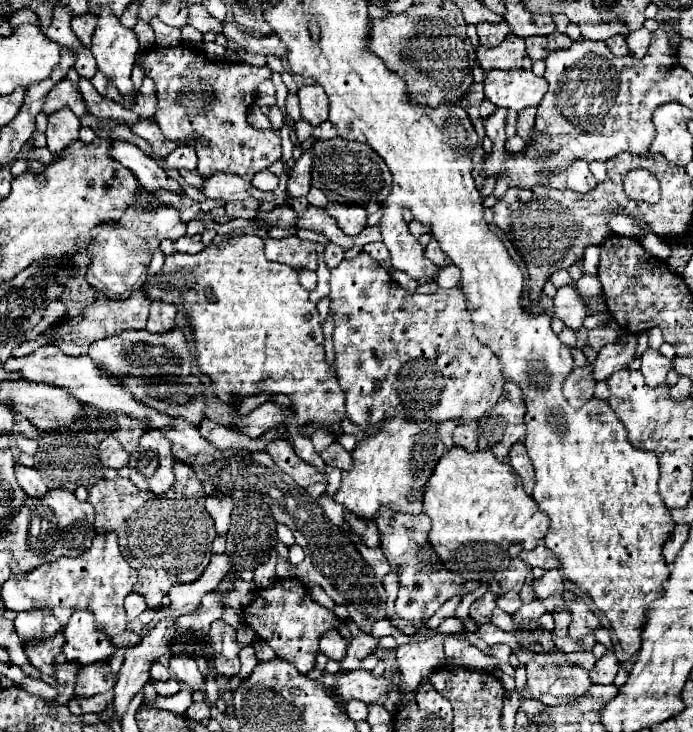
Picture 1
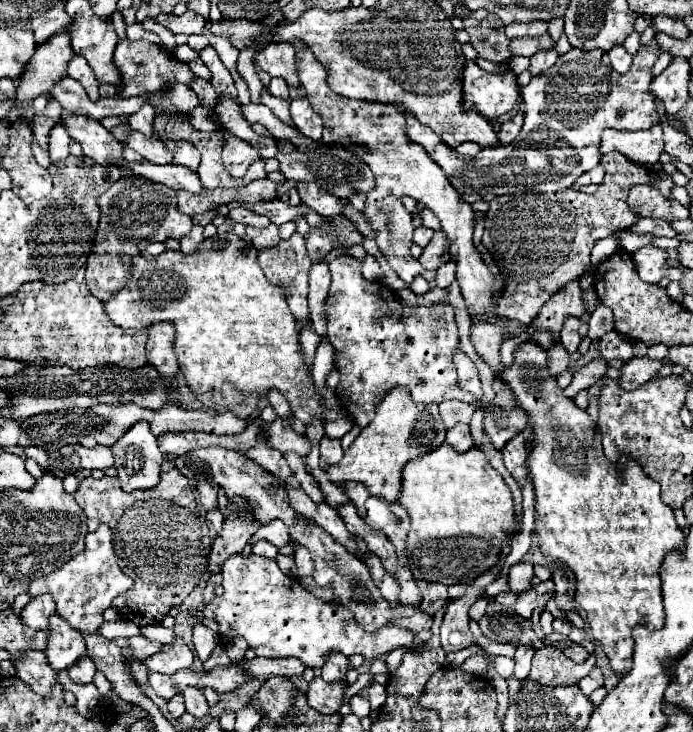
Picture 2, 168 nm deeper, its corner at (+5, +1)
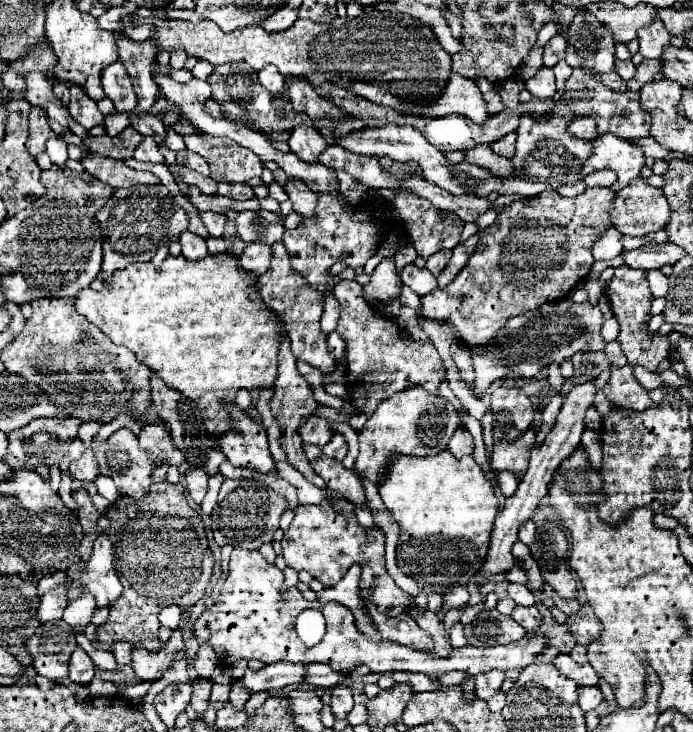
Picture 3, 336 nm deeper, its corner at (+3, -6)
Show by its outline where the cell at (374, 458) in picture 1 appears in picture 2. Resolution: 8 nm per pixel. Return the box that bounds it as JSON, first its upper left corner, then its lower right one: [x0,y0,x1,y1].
[327,390,445,502]

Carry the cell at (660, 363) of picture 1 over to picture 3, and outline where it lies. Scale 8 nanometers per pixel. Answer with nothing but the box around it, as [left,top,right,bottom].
[603,365,653,411]

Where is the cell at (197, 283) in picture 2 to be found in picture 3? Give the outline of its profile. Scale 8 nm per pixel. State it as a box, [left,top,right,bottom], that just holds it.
[75,253,281,435]

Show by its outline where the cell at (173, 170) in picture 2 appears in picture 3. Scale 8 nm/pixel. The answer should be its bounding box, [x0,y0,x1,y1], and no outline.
[81,155,159,189]

